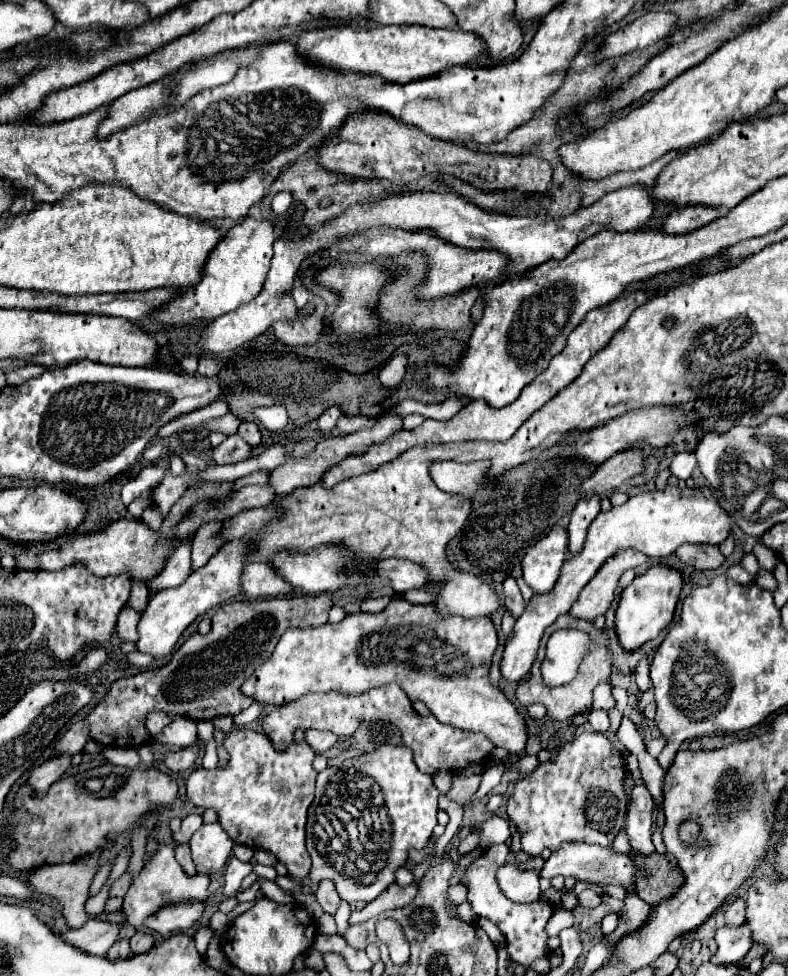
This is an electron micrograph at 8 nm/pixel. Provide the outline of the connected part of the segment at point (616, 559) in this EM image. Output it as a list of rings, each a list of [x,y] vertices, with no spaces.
[[[635,550],[619,552],[619,556],[613,556],[613,560],[607,560],[607,564],[603,564],[595,578],[581,590],[579,600],[573,604],[569,616],[587,622],[593,622],[597,616],[603,616],[613,600],[621,572],[625,572],[627,568],[637,568],[647,560],[649,558],[645,554]]]

